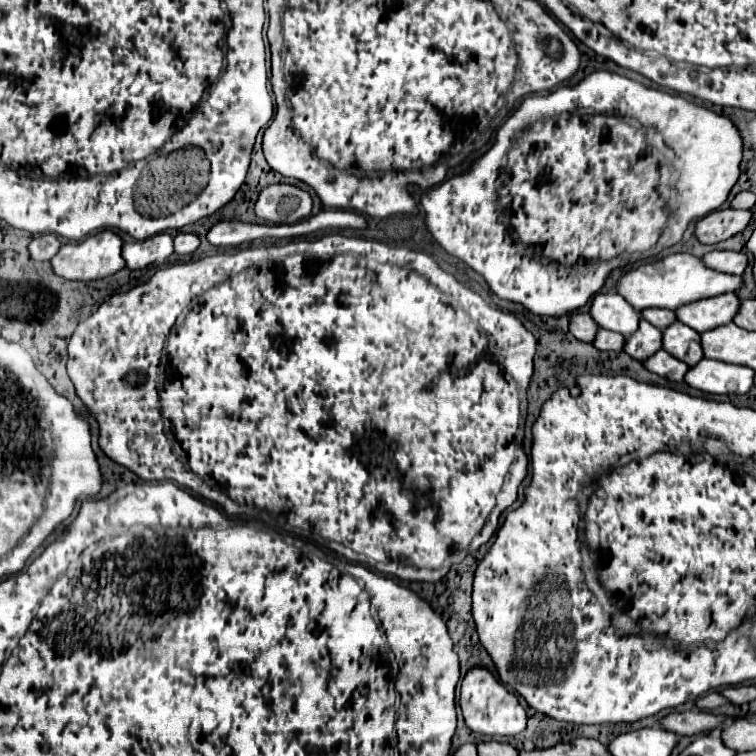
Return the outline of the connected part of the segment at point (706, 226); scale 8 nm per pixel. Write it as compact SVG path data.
M732 207L716 209L694 223L694 235L700 243L718 243L740 233L748 225L750 217L750 211L736 211Z

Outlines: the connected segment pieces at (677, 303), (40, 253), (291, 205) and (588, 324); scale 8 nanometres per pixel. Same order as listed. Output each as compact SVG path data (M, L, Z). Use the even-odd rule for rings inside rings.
M674 253L656 263L646 263L636 269L630 269L628 273L624 273L618 279L616 291L638 311L648 309L648 307L664 307L664 309L674 311L674 309L678 309L686 303L698 301L698 299L736 291L740 285L742 285L742 277L712 271L712 269L704 267L698 257L694 257L690 253Z
M38 235L30 243L30 257L34 261L50 261L58 253L60 245L62 241L56 235Z
M288 183L268 185L256 201L256 215L268 223L298 223L306 219L310 211L310 193Z
M576 313L570 317L570 333L576 339L592 343L596 331L598 331L598 325L594 323L594 319L588 313Z

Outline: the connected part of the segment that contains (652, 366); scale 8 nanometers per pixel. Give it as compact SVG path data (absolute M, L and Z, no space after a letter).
M658 349L658 353L654 353L646 361L642 361L642 365L646 365L646 369L650 369L652 373L666 377L670 381L678 381L678 383L684 379L686 369L688 369L682 361L678 361L676 357L672 357L664 349Z

